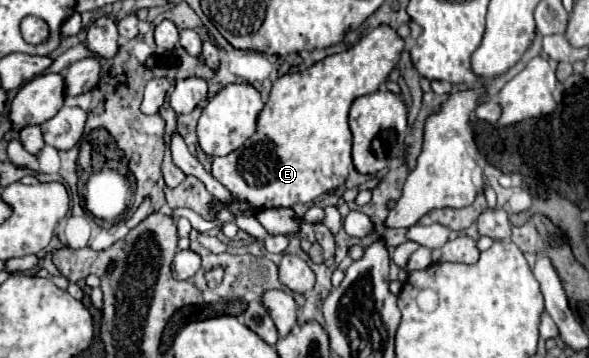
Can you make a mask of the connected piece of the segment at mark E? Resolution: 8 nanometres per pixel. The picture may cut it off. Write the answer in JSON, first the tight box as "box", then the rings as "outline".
{"box":[211,26,405,208],"outline":[[[377,26],[365,34],[353,48],[327,56],[325,60],[313,64],[311,68],[285,74],[275,80],[271,96],[259,114],[257,132],[229,156],[217,156],[213,160],[211,174],[227,186],[237,198],[249,200],[255,208],[289,208],[295,204],[305,204],[321,194],[335,192],[345,184],[351,160],[351,130],[347,124],[349,108],[355,98],[377,92],[379,86],[389,78],[389,72],[397,66],[399,56],[405,48],[405,38],[397,34],[391,26]]]}

